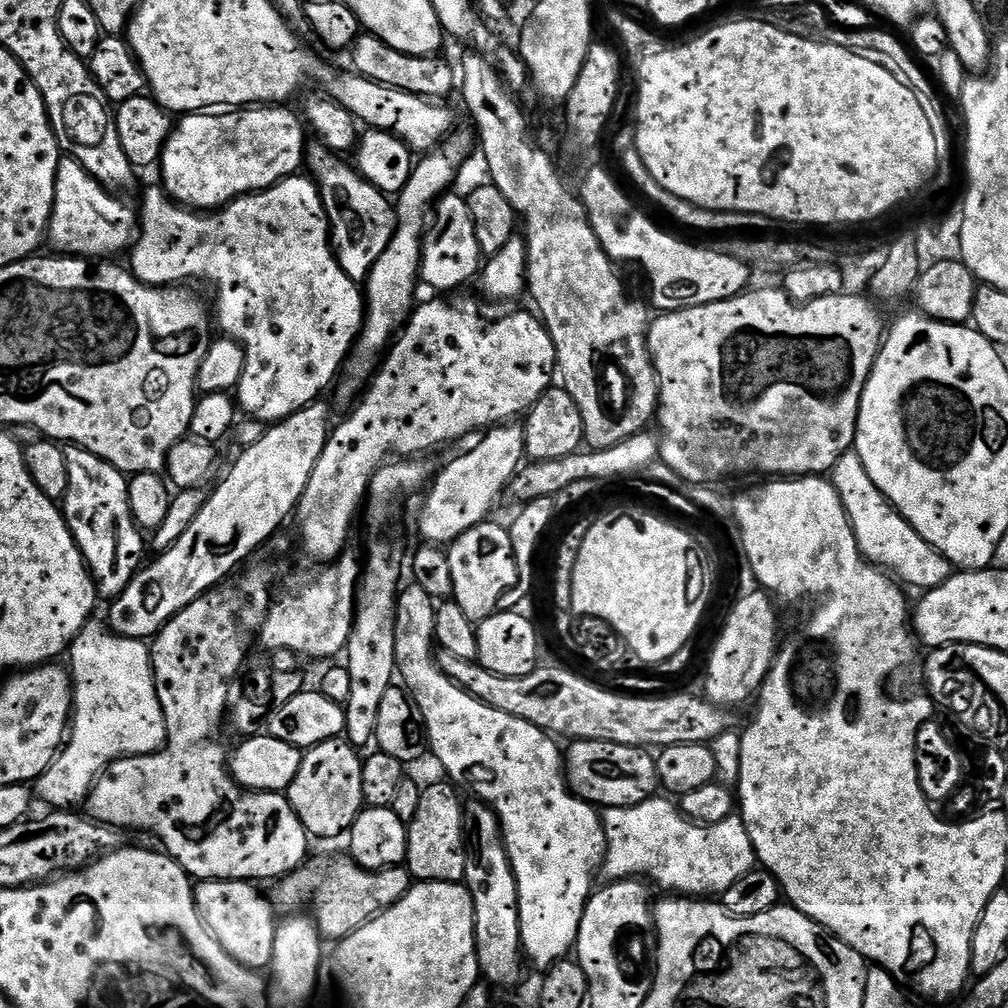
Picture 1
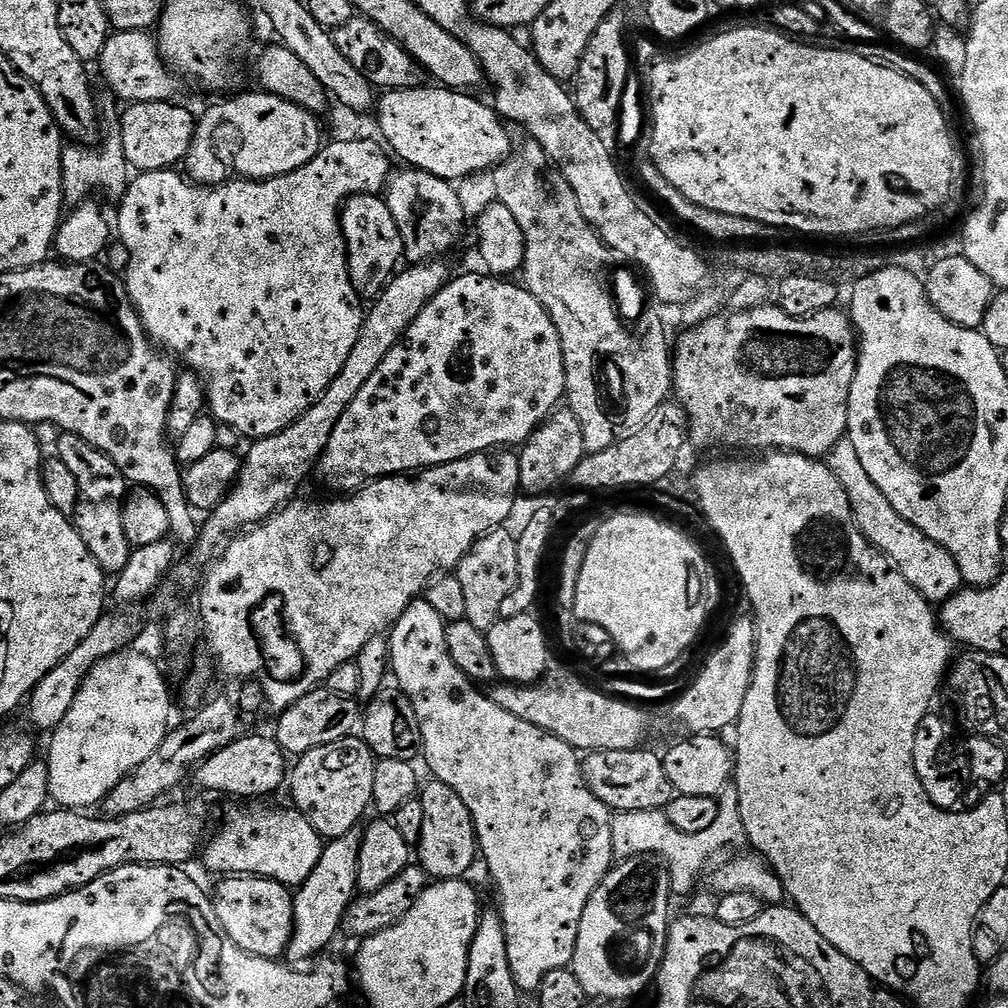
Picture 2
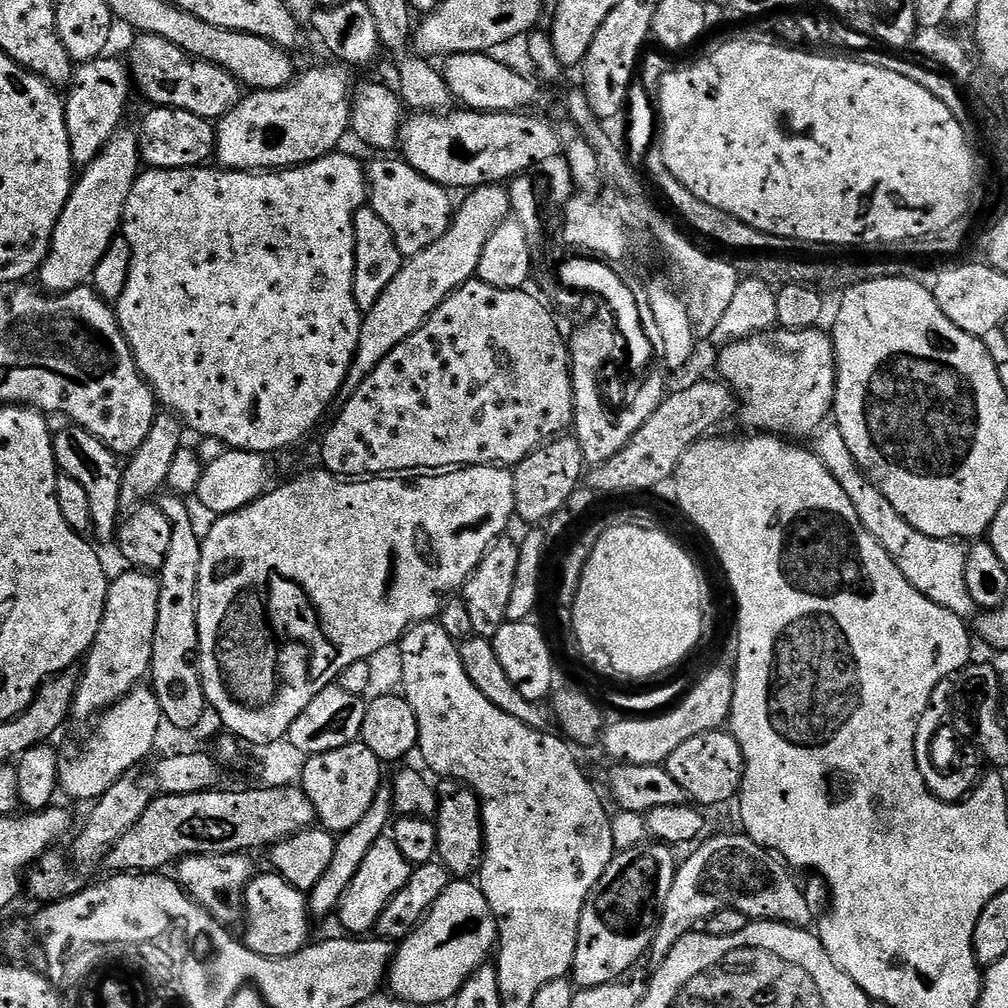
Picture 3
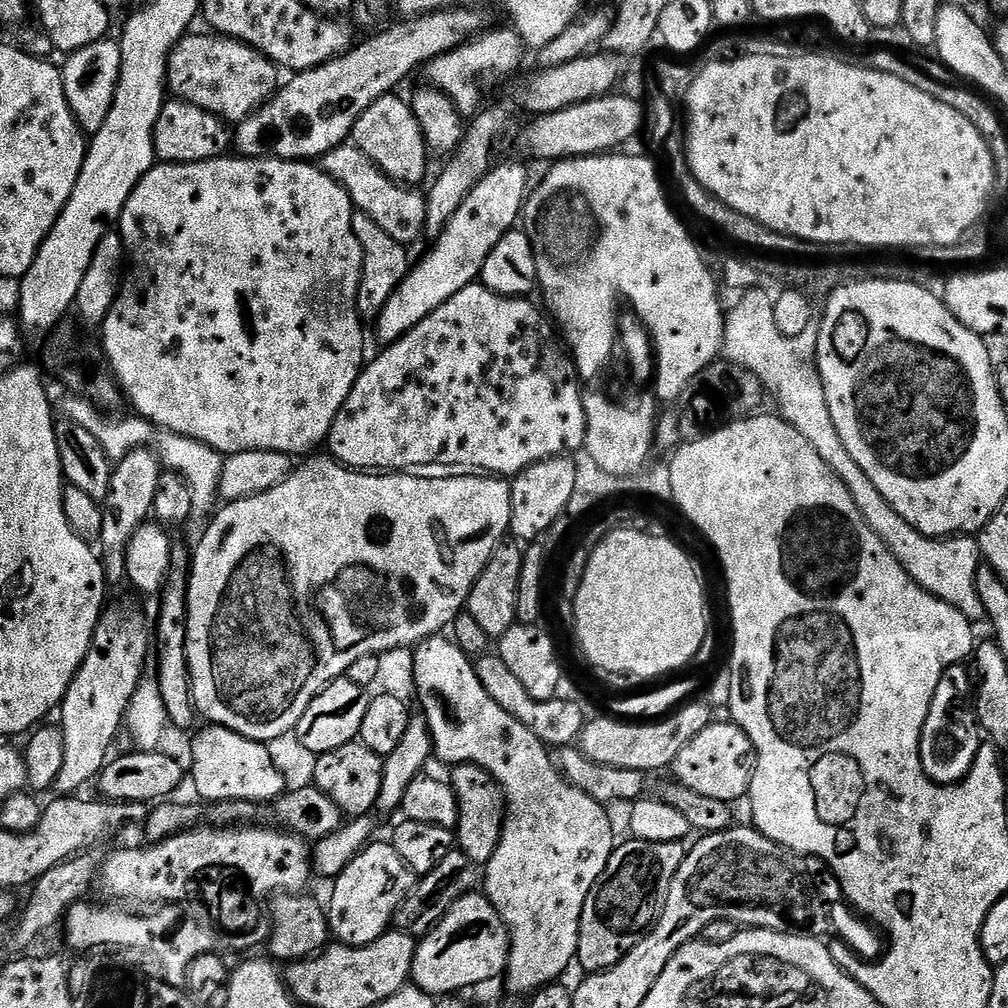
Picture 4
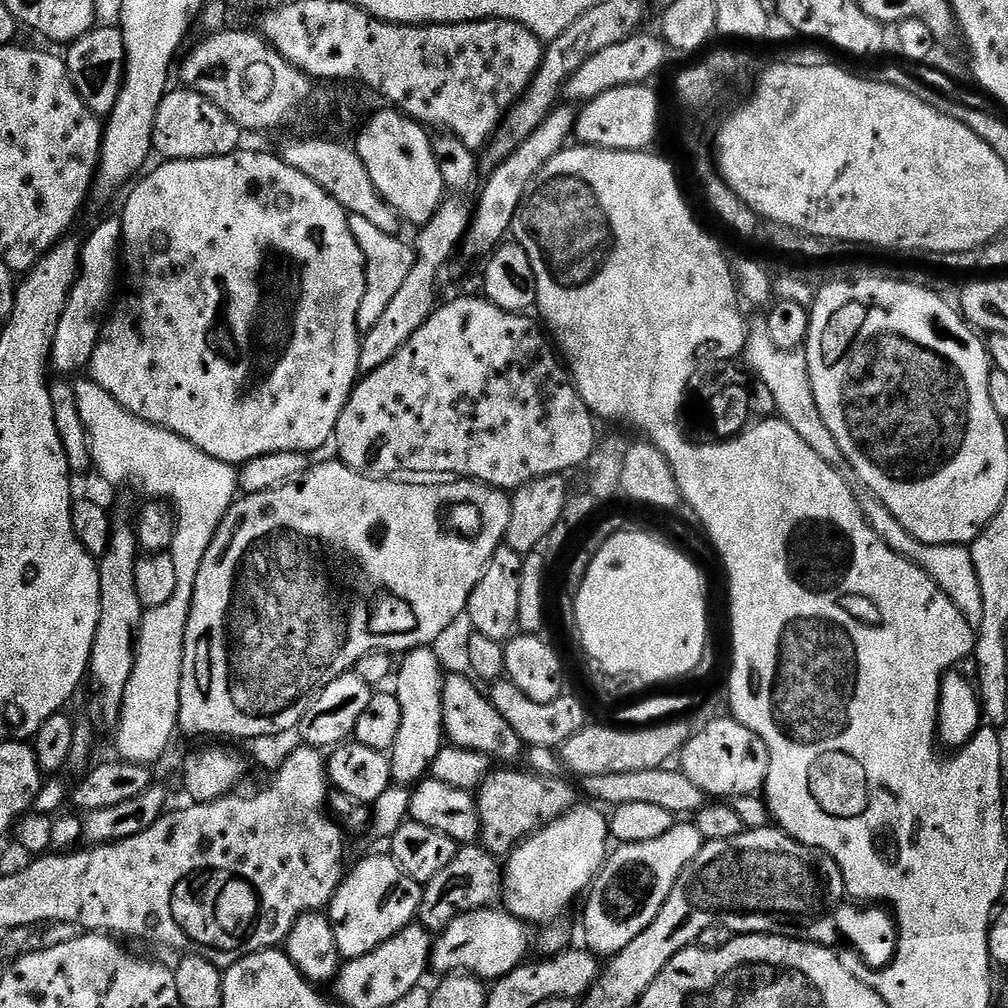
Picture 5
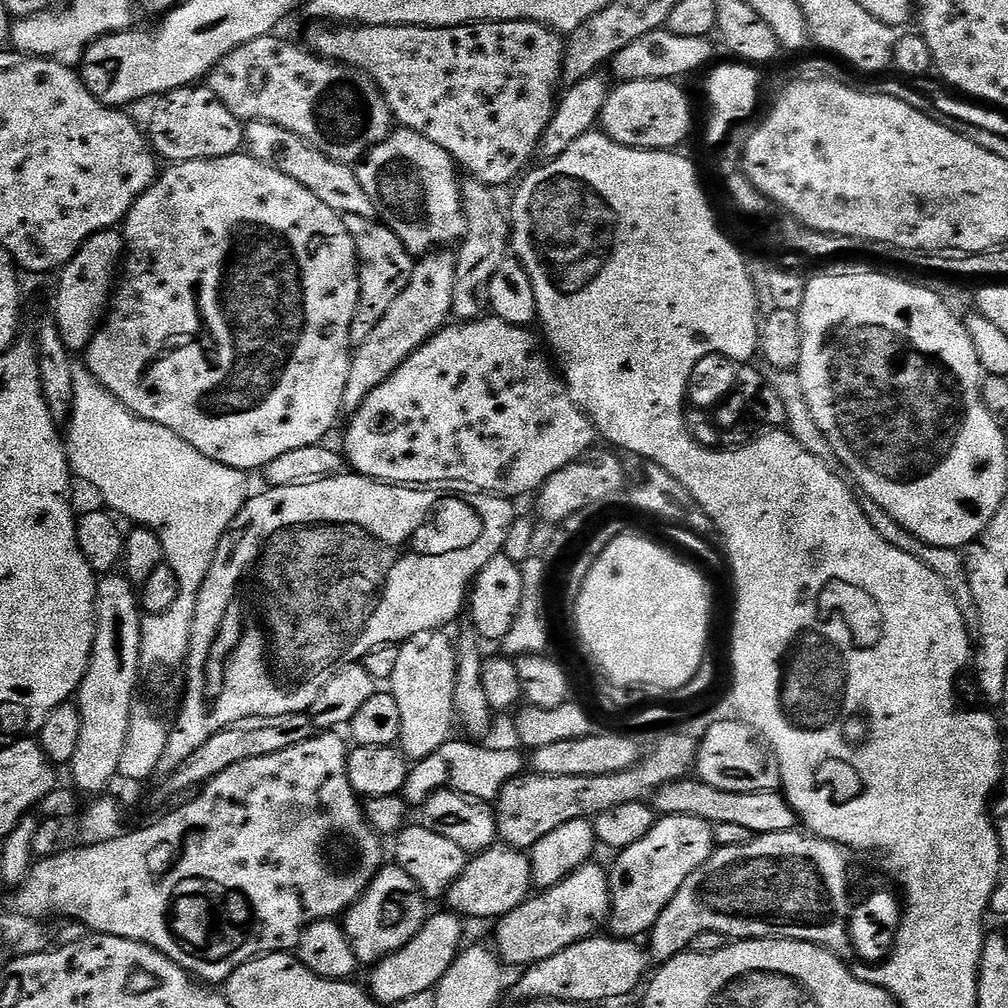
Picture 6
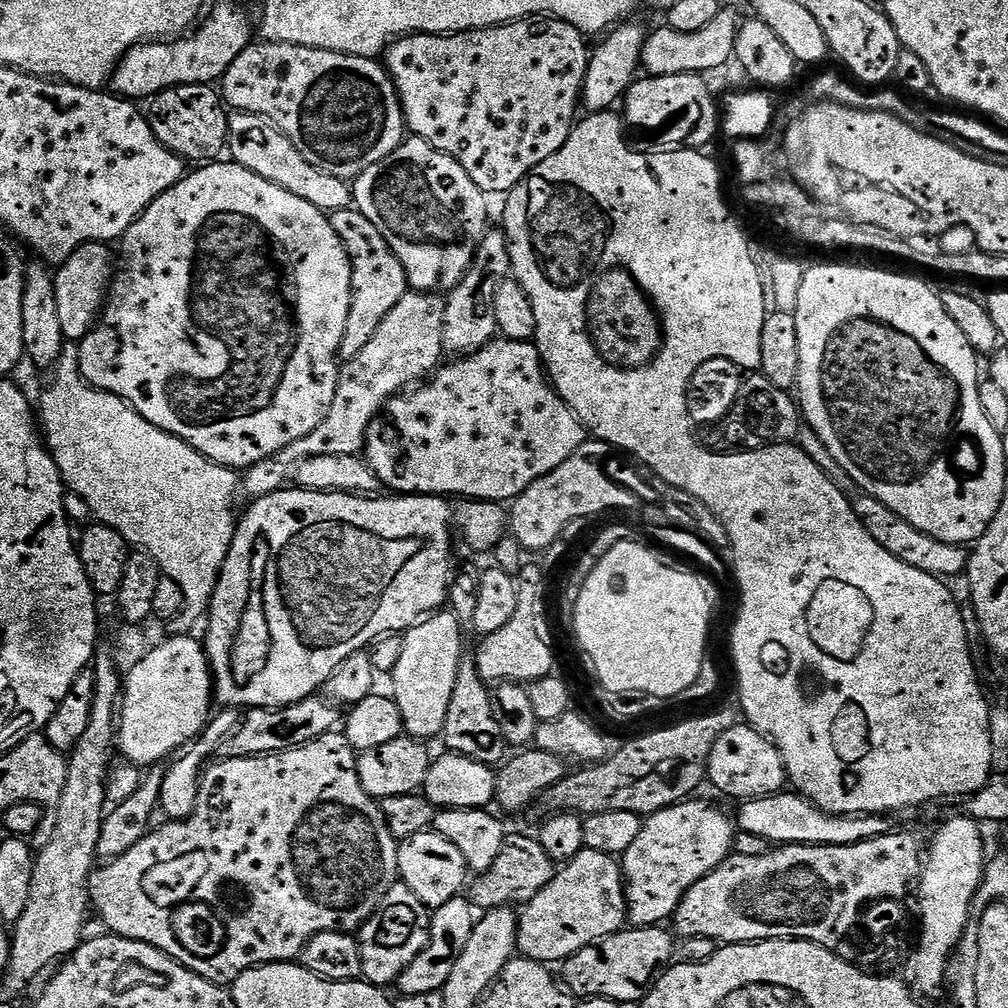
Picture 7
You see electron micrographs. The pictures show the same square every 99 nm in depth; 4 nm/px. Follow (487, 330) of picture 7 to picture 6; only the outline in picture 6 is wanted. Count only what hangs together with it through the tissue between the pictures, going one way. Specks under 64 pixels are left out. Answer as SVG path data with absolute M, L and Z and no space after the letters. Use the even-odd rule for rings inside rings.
M471 178L465 179L460 186L464 217L468 223L468 231L456 252L454 274L452 316L460 322L481 319L489 311L490 282L494 282L498 266L510 256L510 220L492 192L495 191L489 185Z

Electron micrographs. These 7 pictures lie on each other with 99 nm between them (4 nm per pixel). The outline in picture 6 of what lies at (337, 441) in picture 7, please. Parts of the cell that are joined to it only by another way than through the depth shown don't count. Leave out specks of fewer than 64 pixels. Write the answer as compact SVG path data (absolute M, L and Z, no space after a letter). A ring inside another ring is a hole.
M437 250L421 256L415 261L410 282L390 310L386 310L386 318L378 322L366 342L355 345L350 362L350 378L346 378L346 394L343 411L351 414L357 412L365 398L372 393L414 350L418 350L436 332L449 323L454 302L454 274L456 273L456 252Z

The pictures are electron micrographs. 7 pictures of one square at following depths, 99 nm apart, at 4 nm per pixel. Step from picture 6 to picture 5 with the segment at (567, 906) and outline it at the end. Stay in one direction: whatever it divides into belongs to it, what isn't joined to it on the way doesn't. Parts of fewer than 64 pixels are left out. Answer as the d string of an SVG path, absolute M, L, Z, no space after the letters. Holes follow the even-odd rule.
M489 906L467 912L461 916L455 916L446 925L444 931L435 937L432 945L431 971L433 973L440 972L439 974L460 974L465 972L467 975L477 977L484 982L495 982L525 963L527 956L524 955L528 952L529 925L517 916L511 916L506 910L497 908L496 906Z

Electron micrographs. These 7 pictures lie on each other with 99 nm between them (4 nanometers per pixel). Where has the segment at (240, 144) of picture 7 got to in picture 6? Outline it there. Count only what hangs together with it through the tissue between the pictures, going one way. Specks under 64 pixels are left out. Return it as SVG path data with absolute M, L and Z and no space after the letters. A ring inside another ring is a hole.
M268 120L247 121L244 142L247 155L286 174L286 178L294 178L294 182L306 186L310 194L315 194L322 202L326 202L330 210L340 213L343 217L358 214L358 218L377 219L374 202L370 202L370 194L362 190L362 182L353 165L334 162L334 158L326 158L326 154L314 150L314 146L298 138L298 134L277 124L271 124Z

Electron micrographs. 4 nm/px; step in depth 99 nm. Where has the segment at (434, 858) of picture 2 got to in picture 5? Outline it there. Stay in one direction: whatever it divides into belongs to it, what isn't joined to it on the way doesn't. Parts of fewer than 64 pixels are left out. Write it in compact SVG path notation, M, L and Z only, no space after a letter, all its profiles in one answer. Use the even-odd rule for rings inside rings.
M500 766L497 770L489 770L489 772L484 775L484 781L480 783L478 791L475 793L476 805L478 806L478 814L480 815L480 835L478 837L479 843L486 849L489 854L497 858L506 858L509 856L514 849L516 849L520 843L528 839L533 832L537 832L538 829L544 827L544 825L549 824L552 820L557 820L562 818L562 814L566 814L572 808L577 807L578 800L576 800L576 792L578 796L578 788L571 784L573 781L571 779L565 778L564 776L559 776L558 778L546 778L545 776L538 776L535 772L531 770L523 770L524 772L515 772L512 766Z

